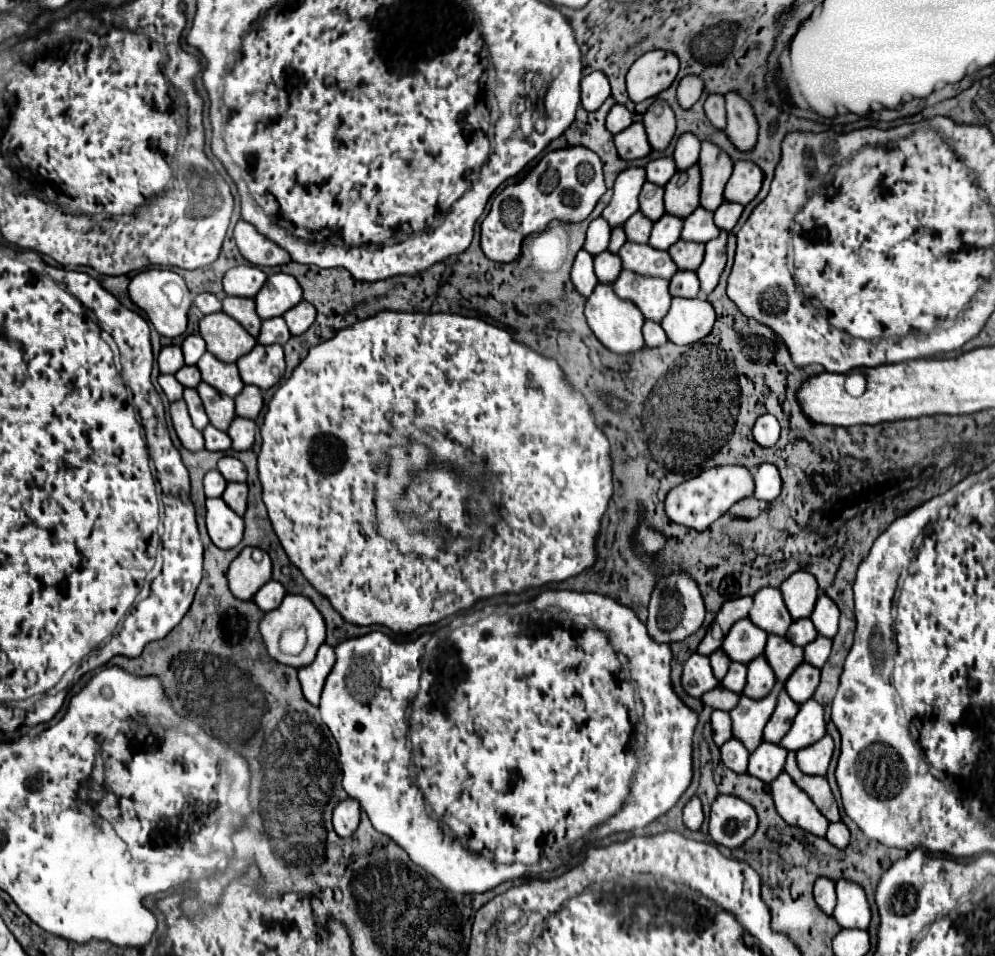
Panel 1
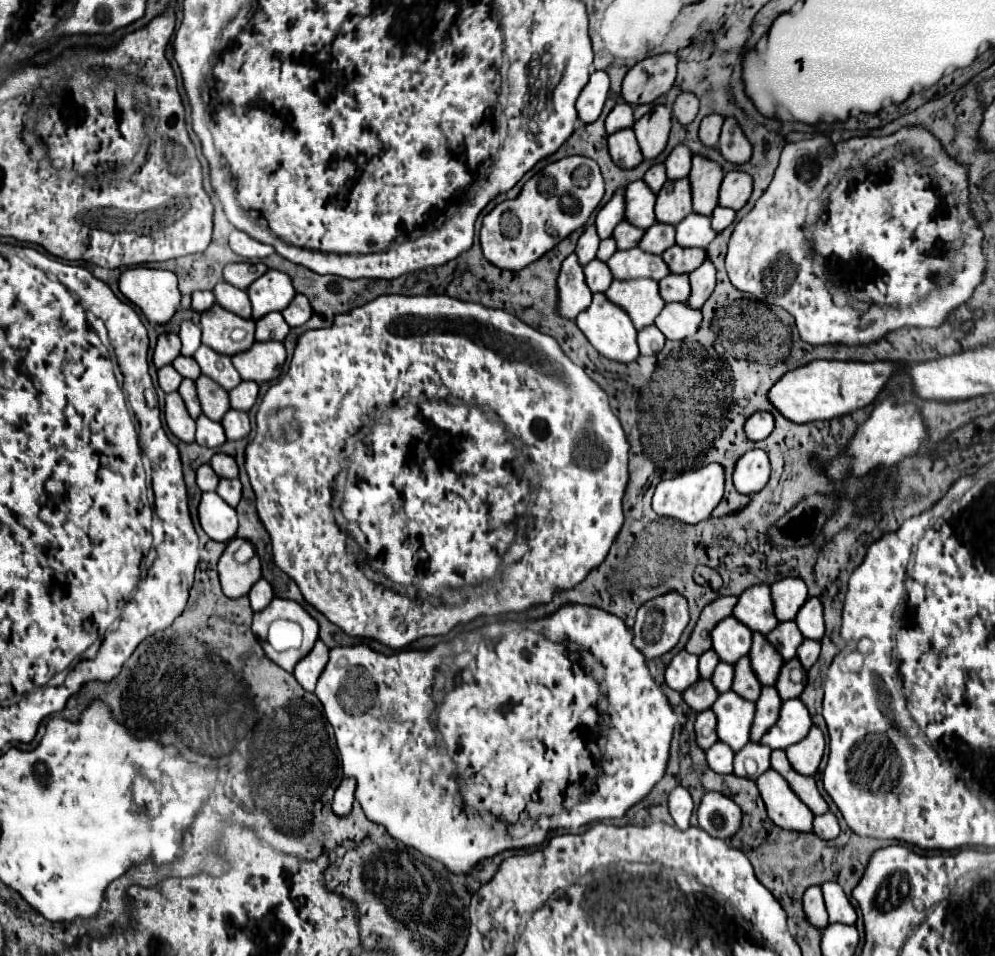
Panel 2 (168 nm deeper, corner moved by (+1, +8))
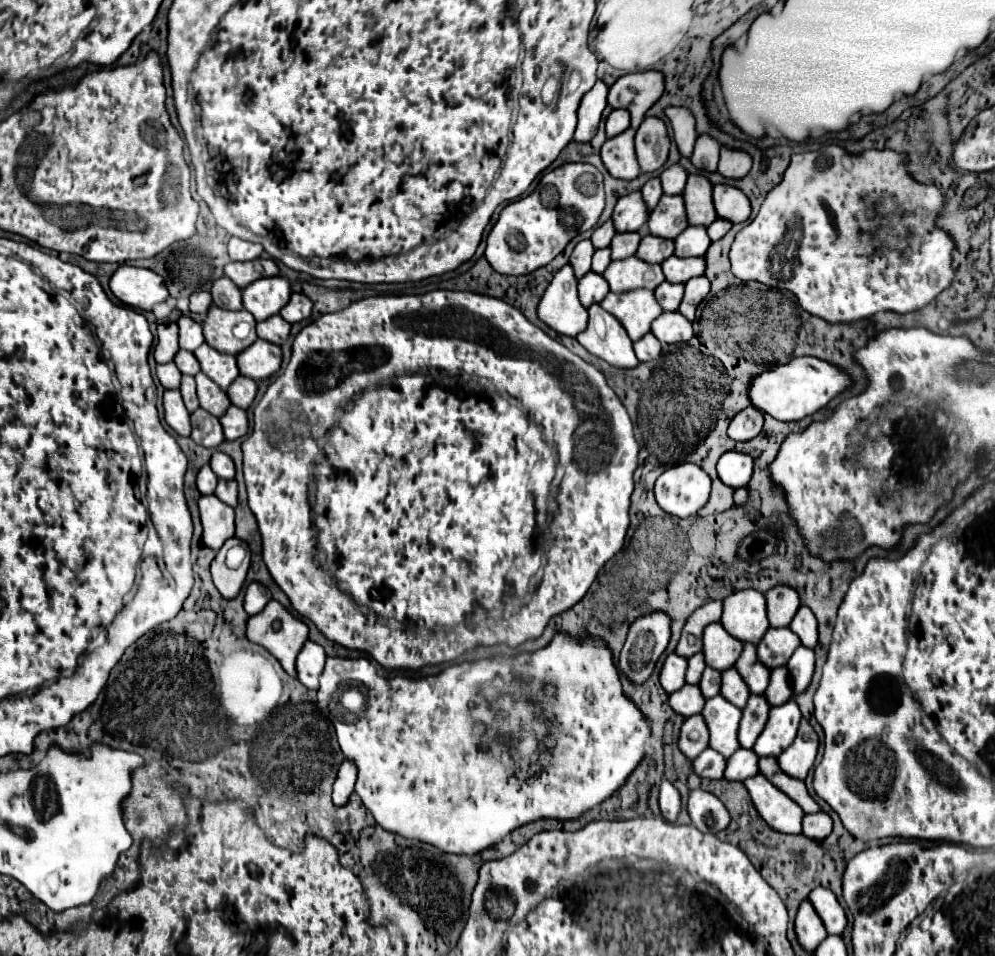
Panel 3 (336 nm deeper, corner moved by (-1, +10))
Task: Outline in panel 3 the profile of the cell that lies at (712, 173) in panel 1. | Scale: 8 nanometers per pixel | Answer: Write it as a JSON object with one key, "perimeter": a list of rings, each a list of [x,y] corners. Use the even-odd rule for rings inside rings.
{"perimeter":[[[689,176],[683,190],[683,202],[687,212],[687,222],[691,226],[709,226],[717,214],[711,200],[711,182],[705,176]]]}

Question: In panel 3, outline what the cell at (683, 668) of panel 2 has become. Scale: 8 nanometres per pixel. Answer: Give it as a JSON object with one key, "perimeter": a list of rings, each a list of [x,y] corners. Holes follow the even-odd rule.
{"perimeter":[[[669,654],[663,662],[663,668],[659,672],[659,682],[661,688],[667,694],[677,692],[681,686],[685,686],[685,670],[687,670],[687,660],[675,654]]]}

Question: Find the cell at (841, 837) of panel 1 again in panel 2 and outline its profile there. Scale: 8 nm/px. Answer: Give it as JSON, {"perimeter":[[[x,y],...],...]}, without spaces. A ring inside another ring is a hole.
{"perimeter":[[[827,812],[827,814],[815,816],[813,832],[815,832],[819,838],[823,838],[823,840],[833,840],[833,838],[837,838],[837,834],[839,834],[839,822],[837,822],[835,814]]]}

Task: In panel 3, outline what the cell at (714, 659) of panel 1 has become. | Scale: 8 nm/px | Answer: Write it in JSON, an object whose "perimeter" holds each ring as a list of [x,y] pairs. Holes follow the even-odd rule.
{"perimeter":[[[695,654],[687,660],[687,684],[699,684],[701,680],[701,674],[705,670],[705,660],[703,660],[703,654]]]}

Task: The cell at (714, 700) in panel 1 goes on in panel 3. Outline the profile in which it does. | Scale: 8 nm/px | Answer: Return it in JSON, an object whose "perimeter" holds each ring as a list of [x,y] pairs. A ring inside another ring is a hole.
{"perimeter":[[[685,684],[679,692],[673,692],[669,696],[669,704],[671,704],[671,710],[675,710],[677,714],[681,714],[683,718],[689,718],[689,716],[699,714],[703,710],[705,698],[701,696],[701,692],[699,692],[697,686]]]}

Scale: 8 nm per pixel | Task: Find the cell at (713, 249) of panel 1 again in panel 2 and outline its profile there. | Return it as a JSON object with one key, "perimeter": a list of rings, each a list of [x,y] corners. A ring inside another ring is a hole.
{"perimeter":[[[707,258],[697,270],[693,270],[689,274],[689,278],[691,278],[691,296],[689,296],[687,304],[691,308],[701,308],[705,304],[705,300],[711,296],[713,288],[715,288],[713,262]]]}

